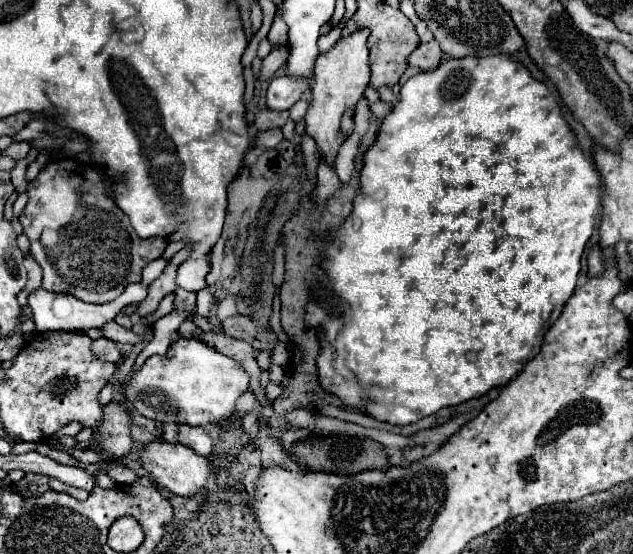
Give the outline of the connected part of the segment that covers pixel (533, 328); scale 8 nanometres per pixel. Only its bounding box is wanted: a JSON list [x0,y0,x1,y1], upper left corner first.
[306,54,606,426]

